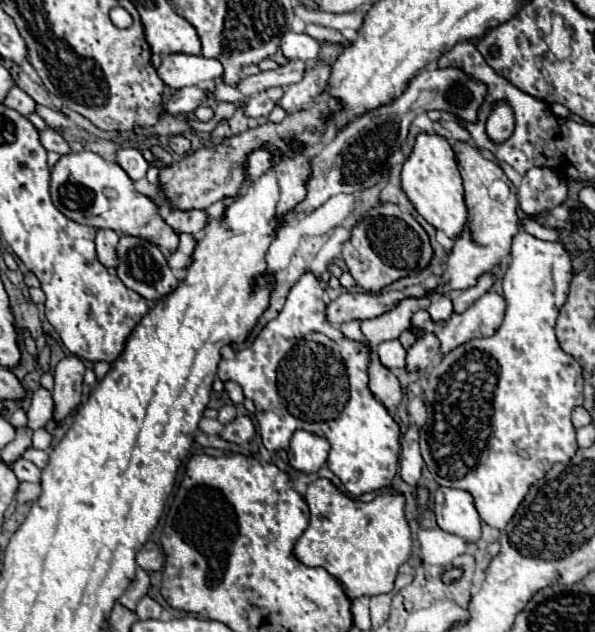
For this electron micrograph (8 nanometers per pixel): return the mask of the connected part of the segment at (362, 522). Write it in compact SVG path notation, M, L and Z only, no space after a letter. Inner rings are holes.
M317 479L307 485L305 503L309 505L311 521L293 547L293 555L297 557L297 561L301 561L307 567L323 567L331 577L335 577L335 581L343 587L349 599L391 593L395 587L399 565L405 563L411 555L411 533L403 515L403 505L405 505L403 495L387 493L375 497L371 503L361 503L341 493L329 479Z

